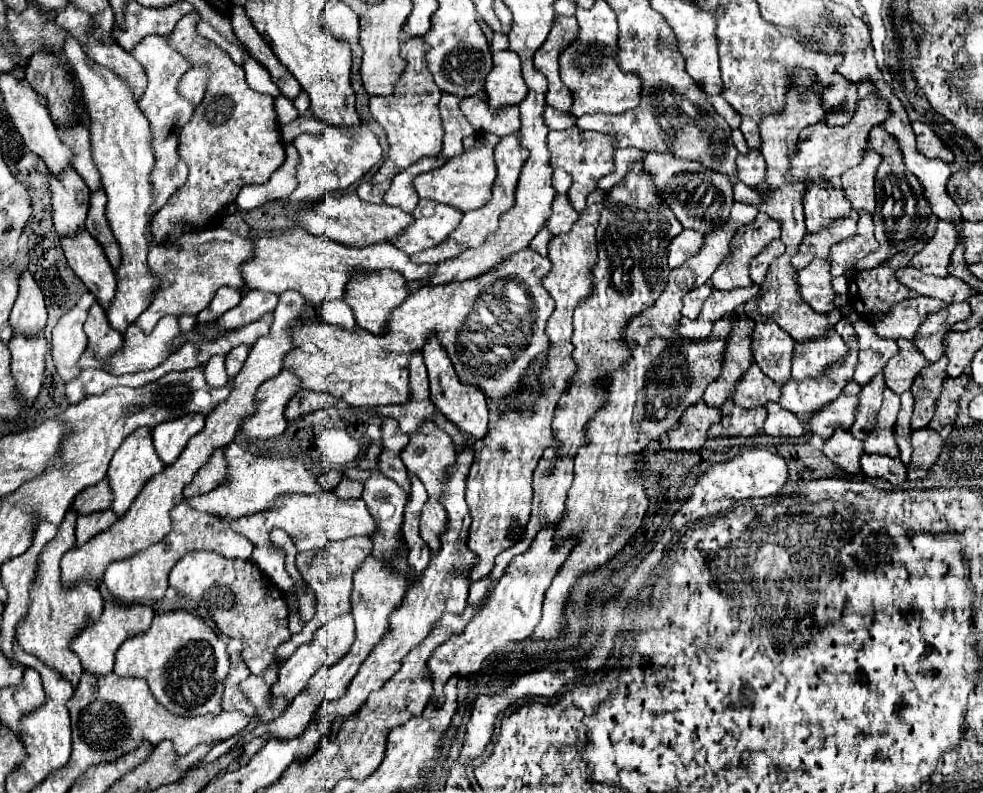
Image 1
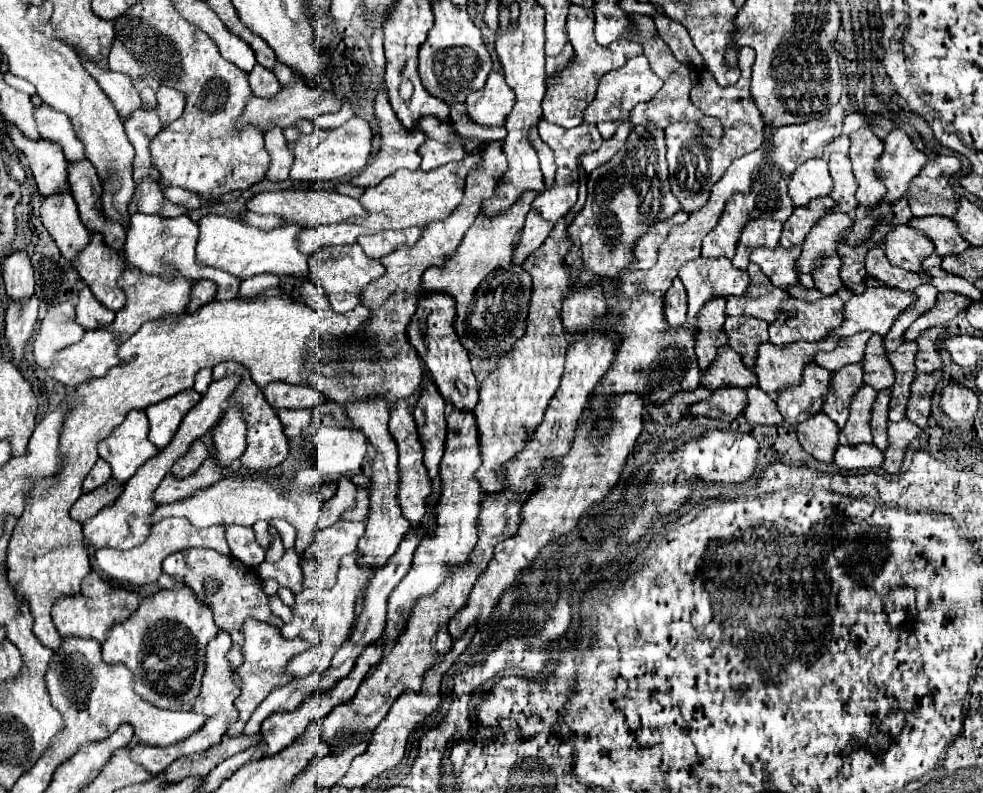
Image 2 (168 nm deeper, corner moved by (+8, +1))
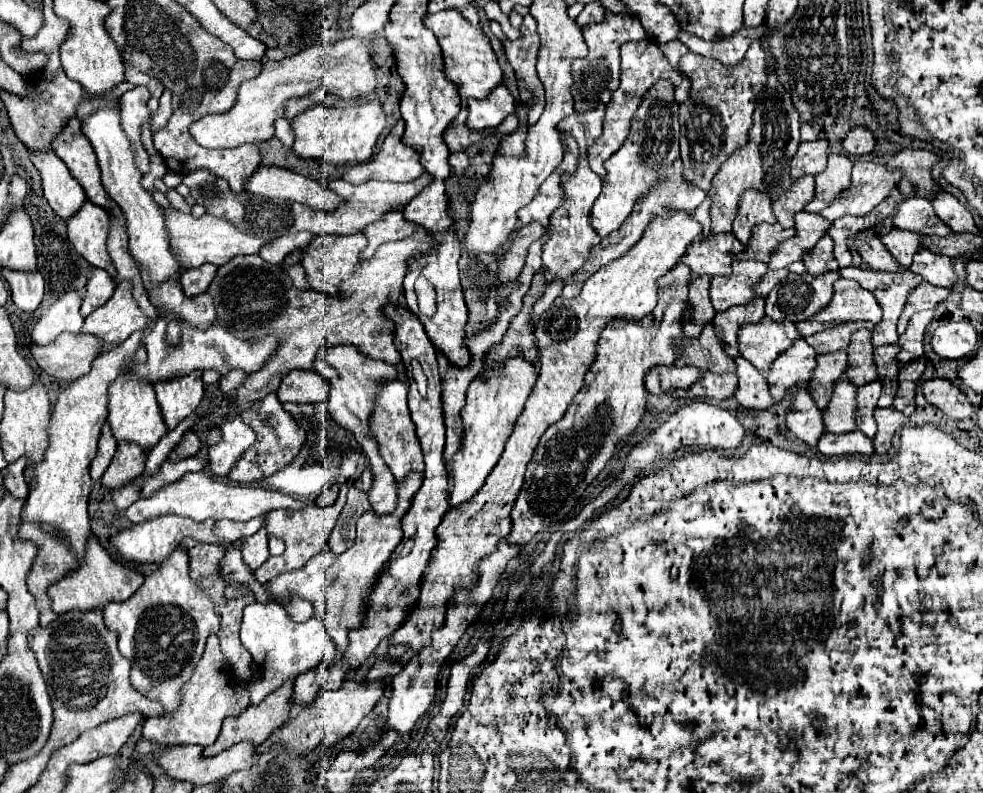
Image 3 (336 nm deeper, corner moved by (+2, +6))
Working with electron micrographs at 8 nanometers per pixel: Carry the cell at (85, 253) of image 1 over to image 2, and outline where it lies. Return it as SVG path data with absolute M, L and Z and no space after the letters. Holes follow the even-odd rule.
M67 189L43 199L41 221L67 261L73 261L91 239L91 233L79 219L75 199Z

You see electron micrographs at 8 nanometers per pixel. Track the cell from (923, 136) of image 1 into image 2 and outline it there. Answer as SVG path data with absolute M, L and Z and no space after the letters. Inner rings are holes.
M893 129L889 137L885 137L885 143L885 151L875 163L875 175L887 189L885 199L895 201L903 197L909 181L927 163L927 155L919 151L909 135L901 129Z

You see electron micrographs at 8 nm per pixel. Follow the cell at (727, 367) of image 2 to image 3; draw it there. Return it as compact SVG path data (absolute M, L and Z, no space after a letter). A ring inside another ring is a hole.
M711 324L705 326L703 334L697 340L687 340L681 356L677 358L677 366L695 366L713 374L729 374L737 368L735 360L731 356L725 356L723 344L717 340Z

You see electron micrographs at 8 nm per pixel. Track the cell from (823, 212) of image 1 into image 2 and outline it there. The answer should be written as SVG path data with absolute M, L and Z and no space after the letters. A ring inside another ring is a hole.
M809 159L799 165L789 177L789 195L793 203L807 205L813 197L827 197L831 191L831 175L827 169L827 161Z

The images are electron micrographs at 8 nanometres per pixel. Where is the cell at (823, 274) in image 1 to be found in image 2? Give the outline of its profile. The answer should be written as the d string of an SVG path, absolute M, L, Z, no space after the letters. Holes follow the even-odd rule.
M777 245L773 249L757 247L749 259L761 267L761 271L769 277L773 285L785 287L799 283L795 271L795 257L799 257L799 245L793 245L791 249Z

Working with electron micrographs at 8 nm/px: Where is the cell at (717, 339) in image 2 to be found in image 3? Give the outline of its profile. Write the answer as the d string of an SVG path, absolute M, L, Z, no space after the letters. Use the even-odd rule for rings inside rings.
M691 276L689 282L689 310L683 316L683 332L687 338L701 336L705 324L713 322L717 310L709 300L711 276Z

